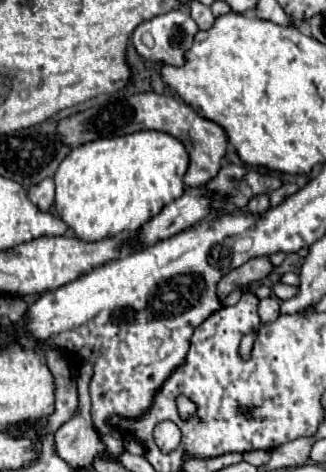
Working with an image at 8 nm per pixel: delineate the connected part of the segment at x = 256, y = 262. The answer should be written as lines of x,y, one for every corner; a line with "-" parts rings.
252,257
250,261
232,269
228,275
224,275
218,281
218,299
224,301
228,297
228,293
236,287
246,287
246,285
254,285
254,283
262,281
272,269
274,267
270,267
268,257

